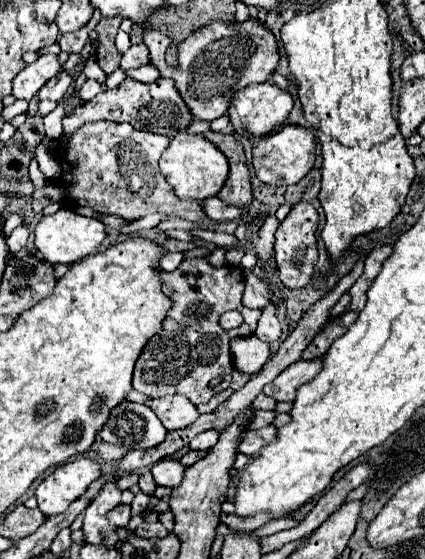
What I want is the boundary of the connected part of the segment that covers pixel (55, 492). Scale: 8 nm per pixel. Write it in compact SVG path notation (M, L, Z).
M77 458L63 466L57 466L35 490L39 510L47 516L55 516L67 510L67 506L85 494L91 482L101 476L99 462L91 458Z

